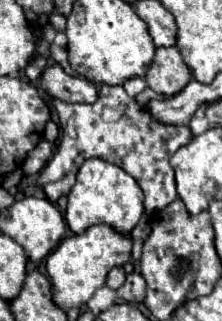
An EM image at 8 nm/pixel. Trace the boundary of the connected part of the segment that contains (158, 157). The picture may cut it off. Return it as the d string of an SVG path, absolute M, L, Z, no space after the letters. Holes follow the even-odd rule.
M120 85L110 87L110 93L106 97L98 97L96 103L72 105L60 99L52 99L52 105L60 117L62 141L54 157L38 175L38 185L42 185L50 201L56 201L60 195L66 195L72 189L80 165L90 157L106 159L122 167L128 175L136 179L138 187L144 193L144 213L148 217L156 211L162 211L168 203L172 203L178 197L174 171L168 161L180 147L192 141L192 133L188 127L154 123L152 117L144 109L140 109L138 103L132 97L128 97L124 87ZM106 107L112 107L116 111L118 117L114 121L102 119L102 111Z

